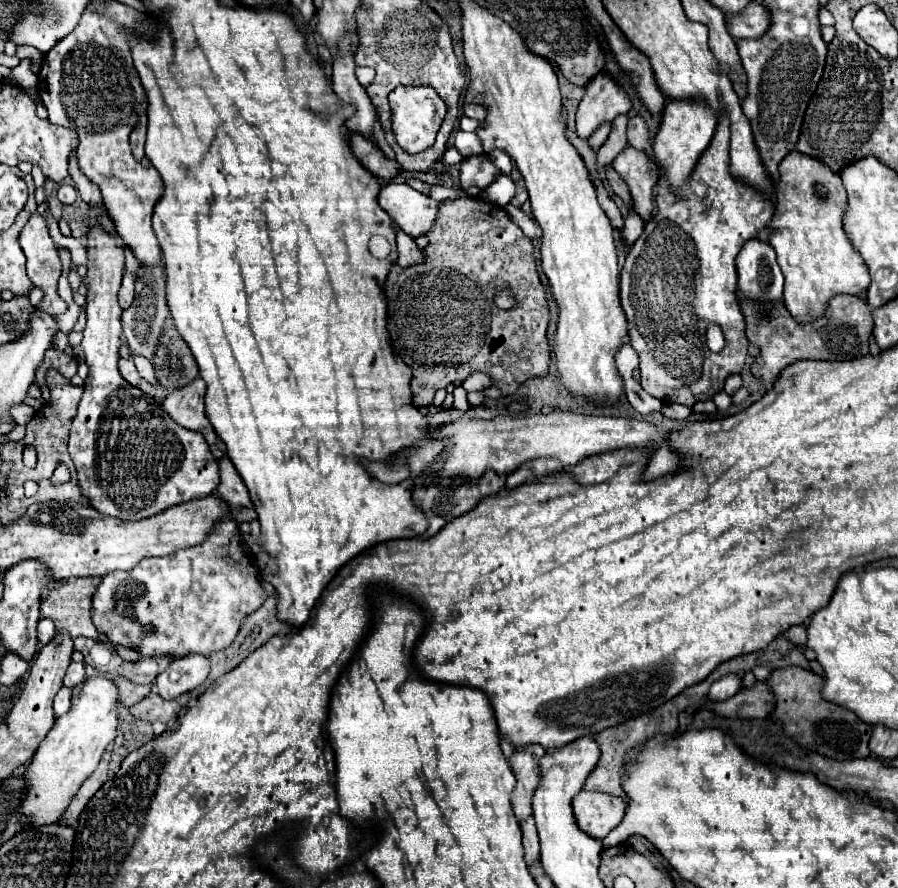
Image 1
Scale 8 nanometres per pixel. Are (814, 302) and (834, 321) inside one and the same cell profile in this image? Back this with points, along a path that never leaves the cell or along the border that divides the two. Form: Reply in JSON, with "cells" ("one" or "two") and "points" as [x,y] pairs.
{"cells":"two","points":[[782,303],[798,323],[808,324],[826,316],[826,313],[829,311],[829,304],[835,296],[858,295]]}

